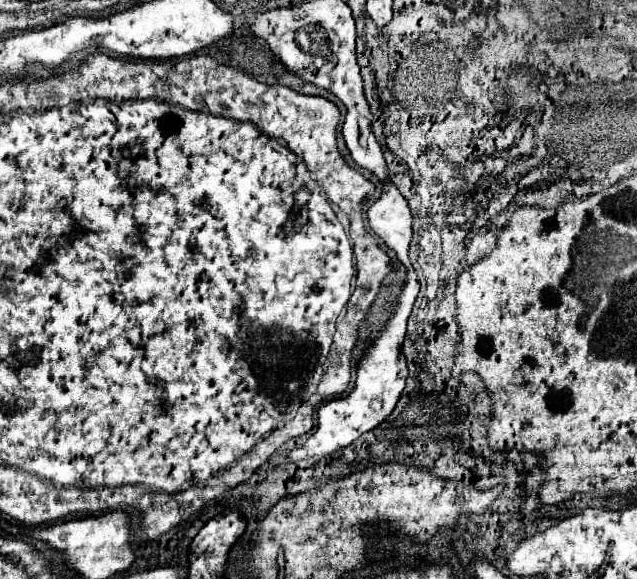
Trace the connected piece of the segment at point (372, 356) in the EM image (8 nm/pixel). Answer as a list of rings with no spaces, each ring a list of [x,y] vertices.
[[[411,267],[407,271],[407,285],[403,287],[397,303],[395,303],[395,313],[389,319],[387,327],[381,331],[379,339],[367,349],[365,357],[359,361],[357,367],[357,381],[355,381],[355,389],[341,399],[333,399],[327,403],[327,407],[323,405],[319,409],[319,427],[315,433],[311,433],[309,437],[301,437],[297,441],[297,447],[289,453],[289,461],[299,461],[299,459],[309,459],[309,457],[325,457],[331,455],[337,449],[343,449],[347,445],[351,445],[355,439],[359,439],[365,431],[375,429],[381,421],[385,421],[395,403],[399,401],[403,387],[405,387],[405,379],[407,379],[407,361],[403,357],[401,345],[405,339],[405,329],[407,329],[407,319],[411,315],[415,297],[419,293],[419,281],[417,281],[417,273]]]

